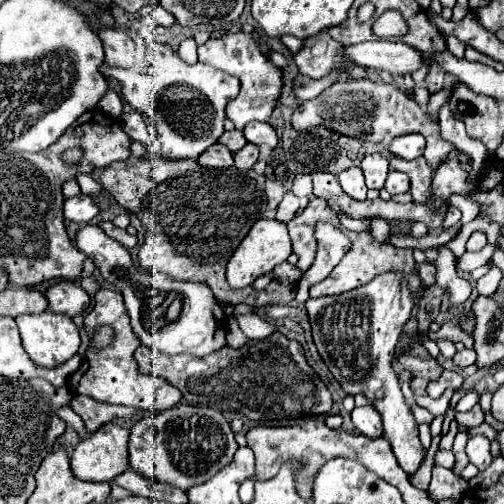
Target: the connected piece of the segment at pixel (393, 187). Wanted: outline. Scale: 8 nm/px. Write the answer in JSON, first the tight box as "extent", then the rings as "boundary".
{"extent":[385,170,409,194],"boundary":[[[391,170],[389,176],[387,176],[387,182],[385,182],[385,190],[387,190],[389,194],[403,194],[403,192],[409,192],[407,174],[401,174],[401,172]]]}

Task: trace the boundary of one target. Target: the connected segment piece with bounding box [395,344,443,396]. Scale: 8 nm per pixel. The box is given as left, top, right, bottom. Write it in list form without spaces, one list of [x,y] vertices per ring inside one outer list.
[[[415,344],[411,352],[405,352],[395,366],[397,366],[397,370],[407,368],[407,370],[411,370],[415,374],[415,378],[411,382],[411,390],[417,396],[423,396],[427,382],[437,380],[441,376],[441,372],[443,372],[443,368],[437,364],[437,360],[433,360],[429,356],[429,352],[421,344]]]

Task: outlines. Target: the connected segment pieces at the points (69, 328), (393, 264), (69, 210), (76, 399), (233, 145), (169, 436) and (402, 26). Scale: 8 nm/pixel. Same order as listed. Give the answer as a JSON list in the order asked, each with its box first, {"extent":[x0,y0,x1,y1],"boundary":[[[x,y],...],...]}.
[{"extent":[15,310,81,368],"boundary":[[[45,310],[43,314],[23,314],[23,316],[17,316],[15,322],[17,322],[19,332],[21,332],[23,350],[41,368],[55,368],[55,366],[67,362],[69,358],[73,358],[77,354],[77,350],[81,346],[79,330],[77,330],[77,326],[73,324],[73,320],[69,316]]]},{"extent":[311,232,419,298],"boundary":[[[349,232],[351,236],[351,252],[347,252],[341,260],[341,264],[319,284],[311,286],[311,298],[319,298],[319,296],[329,296],[329,294],[341,294],[345,290],[351,288],[359,288],[363,286],[367,280],[373,280],[379,272],[387,272],[387,270],[399,270],[407,276],[409,286],[413,292],[417,292],[419,288],[419,278],[415,274],[415,260],[413,260],[413,250],[411,248],[395,248],[391,244],[381,244],[377,242],[371,234],[357,234],[357,232]]]},{"extent":[65,194,101,222],"boundary":[[[79,194],[79,196],[65,200],[65,218],[67,220],[91,222],[99,212],[101,212],[99,204],[87,194]]]},{"extent":[71,394,135,432],"boundary":[[[75,394],[71,400],[71,408],[81,416],[81,420],[85,422],[87,432],[95,432],[97,428],[101,428],[107,422],[113,422],[117,418],[129,418],[135,412],[135,408],[123,408],[123,406],[109,406],[109,404],[99,404],[95,400],[89,400],[87,396],[79,396]]]},{"extent":[219,130,247,152],"boundary":[[[239,130],[223,132],[223,136],[219,138],[219,142],[221,142],[221,144],[225,144],[225,146],[227,146],[231,152],[237,152],[237,150],[241,150],[241,148],[247,144],[245,136],[243,136]]]},{"extent":[129,404,237,490],"boundary":[[[179,404],[133,424],[129,436],[129,466],[145,478],[175,484],[185,490],[211,480],[219,468],[231,462],[235,450],[237,442],[233,438],[233,430],[219,410]]]},{"extent":[373,10,407,38],"boundary":[[[387,10],[383,12],[375,24],[373,24],[373,32],[379,38],[393,38],[393,36],[405,36],[407,34],[407,22],[401,16],[399,10]]]}]

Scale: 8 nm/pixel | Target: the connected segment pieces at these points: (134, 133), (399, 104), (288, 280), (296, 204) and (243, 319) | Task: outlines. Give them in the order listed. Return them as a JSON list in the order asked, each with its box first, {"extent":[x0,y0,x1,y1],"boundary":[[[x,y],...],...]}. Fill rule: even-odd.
[{"extent":[123,112,143,142],"boundary":[[[127,112],[123,114],[125,122],[123,122],[123,130],[129,138],[143,142],[143,114],[139,112]]]},{"extent":[291,78,455,168],"boundary":[[[343,78],[337,80],[333,86],[323,90],[315,100],[303,102],[291,116],[291,126],[297,132],[305,132],[317,126],[329,128],[333,132],[359,138],[359,140],[369,140],[369,142],[391,142],[397,136],[405,134],[421,134],[427,140],[425,146],[425,158],[427,162],[437,168],[439,162],[449,156],[449,152],[455,150],[455,144],[449,140],[441,138],[439,132],[439,122],[429,118],[427,112],[413,102],[405,92],[391,84],[377,84],[371,82],[369,78]]]},{"extent":[273,262,301,284],"boundary":[[[289,262],[277,264],[273,274],[275,274],[275,280],[279,280],[283,284],[295,284],[301,278],[301,272],[297,272],[297,268],[293,264],[289,264]]]},{"extent":[275,192,307,222],"boundary":[[[287,192],[287,194],[283,196],[279,208],[277,208],[277,216],[275,216],[275,218],[277,218],[279,222],[289,222],[295,214],[303,212],[305,206],[307,206],[307,204],[303,204],[303,198],[295,196],[293,192]]]},{"extent":[233,314,275,340],"boundary":[[[233,314],[233,318],[237,320],[243,334],[251,340],[263,340],[275,332],[275,324],[257,314]]]}]

